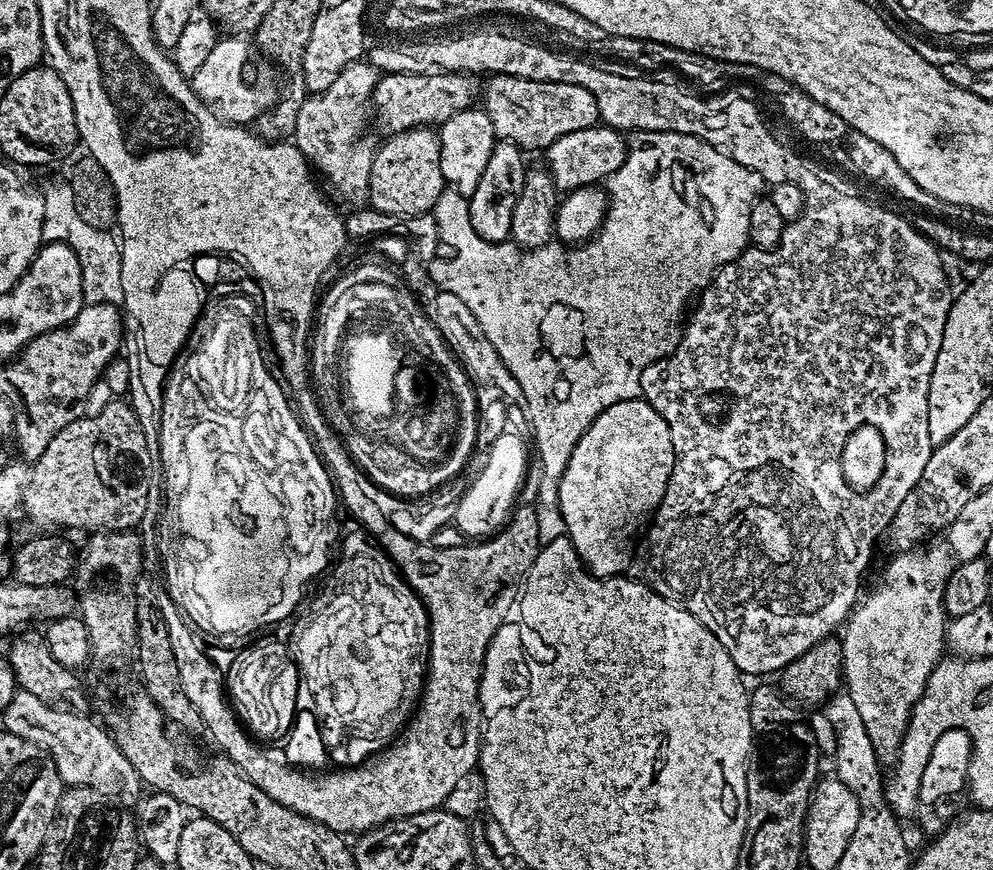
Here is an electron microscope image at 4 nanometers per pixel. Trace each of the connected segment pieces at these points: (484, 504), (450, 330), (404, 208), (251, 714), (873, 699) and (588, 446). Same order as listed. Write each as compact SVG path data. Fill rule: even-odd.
M513 430L504 431L494 440L482 472L455 503L454 520L468 538L486 538L498 532L510 518L524 477L527 474L526 446Z
M437 291L435 295L436 297L432 300L431 323L441 333L445 343L451 347L464 368L476 380L478 378L484 384L493 384L497 388L495 391L505 401L523 401L524 395L514 378L514 374L510 374L510 370L504 365L494 346L483 336L477 318L474 318L474 314L470 312L466 303L462 302L462 299L458 298L456 294Z
M419 126L389 135L384 145L375 149L370 166L368 204L382 214L397 218L431 213L436 199L446 189L446 177L440 169L440 138L431 127Z
M260 640L257 644L248 644L236 652L236 657L228 664L228 672L223 673L224 687L232 711L236 719L244 725L253 737L276 736L278 732L274 712L270 706L274 676L279 668L286 662L286 648L276 640Z
M944 540L895 554L881 570L876 585L857 599L842 628L843 683L858 706L862 722L866 722L866 734L870 734L881 762L899 753L912 707L924 693L934 666L945 655L944 591L954 567L952 549Z
M637 398L627 400L626 402L618 402L614 406L602 410L602 414L598 414L598 418L594 418L594 422L586 430L586 434L582 434L582 438L578 438L578 442L570 454L570 462L566 462L566 470L560 479L560 485L558 486L558 506L560 507L562 519L565 523L566 534L574 546L578 558L593 576L601 578L605 576L619 576L629 571L627 568L628 563L632 560L632 543L635 542L636 535L640 532L640 527L644 523L645 527L649 523L650 517L660 507L662 498L666 494L666 486L672 477L676 455L674 454L674 442L670 434L670 426L664 420L663 411L657 405L655 408L652 404L655 403L649 402L644 398Z

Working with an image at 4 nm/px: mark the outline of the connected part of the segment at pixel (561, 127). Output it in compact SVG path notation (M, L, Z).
M495 74L489 75L485 80L488 81L483 81L482 84L482 109L493 123L496 136L501 141L515 144L517 149L547 150L562 134L595 128L600 120L594 94L577 84L538 82L530 78Z

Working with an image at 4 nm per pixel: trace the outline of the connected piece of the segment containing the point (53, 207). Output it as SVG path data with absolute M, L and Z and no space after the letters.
M68 182L52 184L43 189L44 221L42 222L41 241L68 244L80 263L83 272L82 290L85 301L89 304L121 303L122 283L120 269L120 245L117 237L106 229L90 226L75 209L74 197Z

